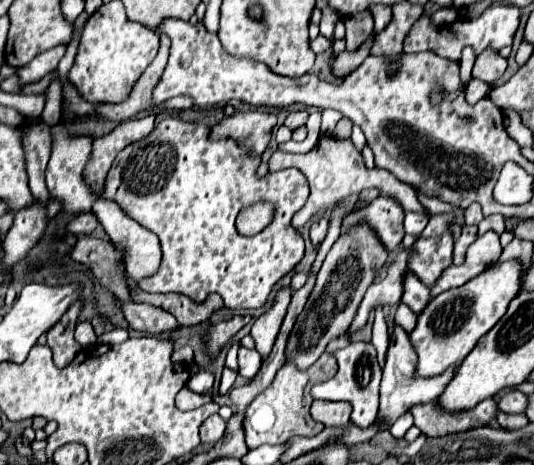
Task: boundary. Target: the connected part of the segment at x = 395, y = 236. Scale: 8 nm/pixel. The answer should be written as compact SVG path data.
M377 197L369 207L361 209L357 213L349 213L343 219L343 227L349 227L351 223L367 221L377 231L377 235L379 235L381 243L387 247L387 251L391 251L393 247L399 247L399 243L405 237L403 217L405 217L405 211L395 199Z

